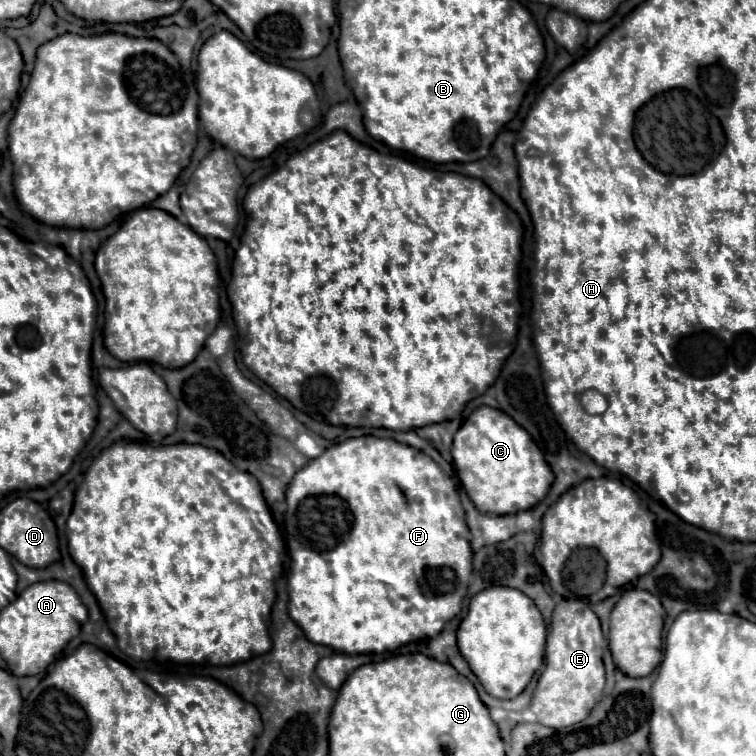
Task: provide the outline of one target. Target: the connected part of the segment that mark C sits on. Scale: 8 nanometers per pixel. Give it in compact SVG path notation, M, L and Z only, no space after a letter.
M476 408L454 434L452 458L456 474L480 512L516 514L536 506L550 490L554 474L530 434L502 410Z

